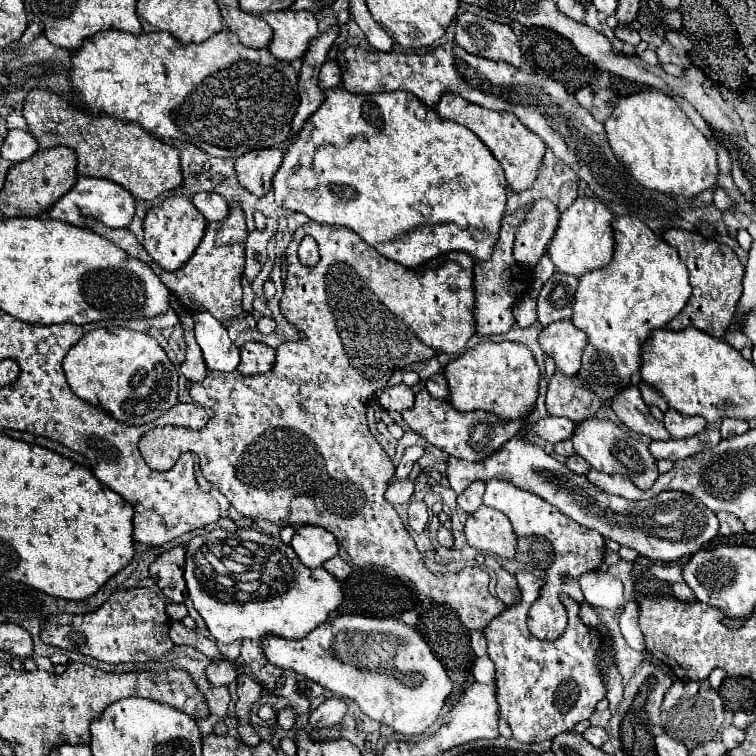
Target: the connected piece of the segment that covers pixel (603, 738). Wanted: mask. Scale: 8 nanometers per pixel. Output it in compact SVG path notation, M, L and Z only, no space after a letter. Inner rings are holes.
M585 730L583 732L583 736L593 744L593 746L597 746L597 748L601 748L605 742L607 742L607 732L605 730Z

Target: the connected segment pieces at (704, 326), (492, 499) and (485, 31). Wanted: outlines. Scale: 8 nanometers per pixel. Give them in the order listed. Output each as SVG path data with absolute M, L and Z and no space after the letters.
M667 230L663 234L663 240L669 242L679 250L681 260L689 268L689 280L693 294L685 308L667 324L671 330L683 330L687 326L695 326L715 338L723 338L725 332L733 324L733 316L737 310L737 302L741 298L741 278L743 278L743 266L735 252L725 246L717 244L715 240L709 240L697 232L687 230Z
M495 478L487 480L487 488L485 488L485 494L483 494L483 504L503 512L511 520L513 530L515 530L517 536L543 536L543 538L551 540L551 544L553 544L555 561L547 569L545 586L541 590L539 598L535 600L535 604L529 610L529 630L531 630L531 634L541 638L541 640L547 640L547 620L561 620L559 594L569 594L577 602L583 600L583 592L581 592L579 586L563 586L563 576L569 576L569 578L577 580L581 574L597 570L603 562L605 540L595 530L583 528L575 520L561 514L555 506L551 506L543 498L539 498L537 494L531 494L527 490L511 486L511 482L503 482L503 480L495 480Z
M465 12L455 20L455 42L469 54L521 66L521 48L511 26Z

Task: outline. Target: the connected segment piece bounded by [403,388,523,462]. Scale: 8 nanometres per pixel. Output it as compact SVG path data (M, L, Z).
M425 388L415 396L413 408L403 412L403 418L409 424L409 428L413 432L417 432L419 436L423 436L429 444L445 450L449 456L463 458L469 462L487 458L489 454L499 450L499 446L503 446L503 442L513 438L523 426L523 420L503 420L503 418L499 420L499 418L495 418L495 414L483 414L481 410L479 412L459 412L457 408L453 408L451 402L435 400Z

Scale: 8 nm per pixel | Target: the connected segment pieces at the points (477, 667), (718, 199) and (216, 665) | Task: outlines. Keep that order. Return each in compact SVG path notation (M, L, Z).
M488 655L476 658L473 663L473 676L476 682L489 684L495 680L495 666Z
M721 186L715 190L715 200L713 200L713 204L715 204L721 212L725 212L725 210L733 210L733 208L735 208L735 202L731 200L731 196L729 196Z
M213 660L207 668L207 678L215 686L229 686L237 678L237 668L227 660Z

